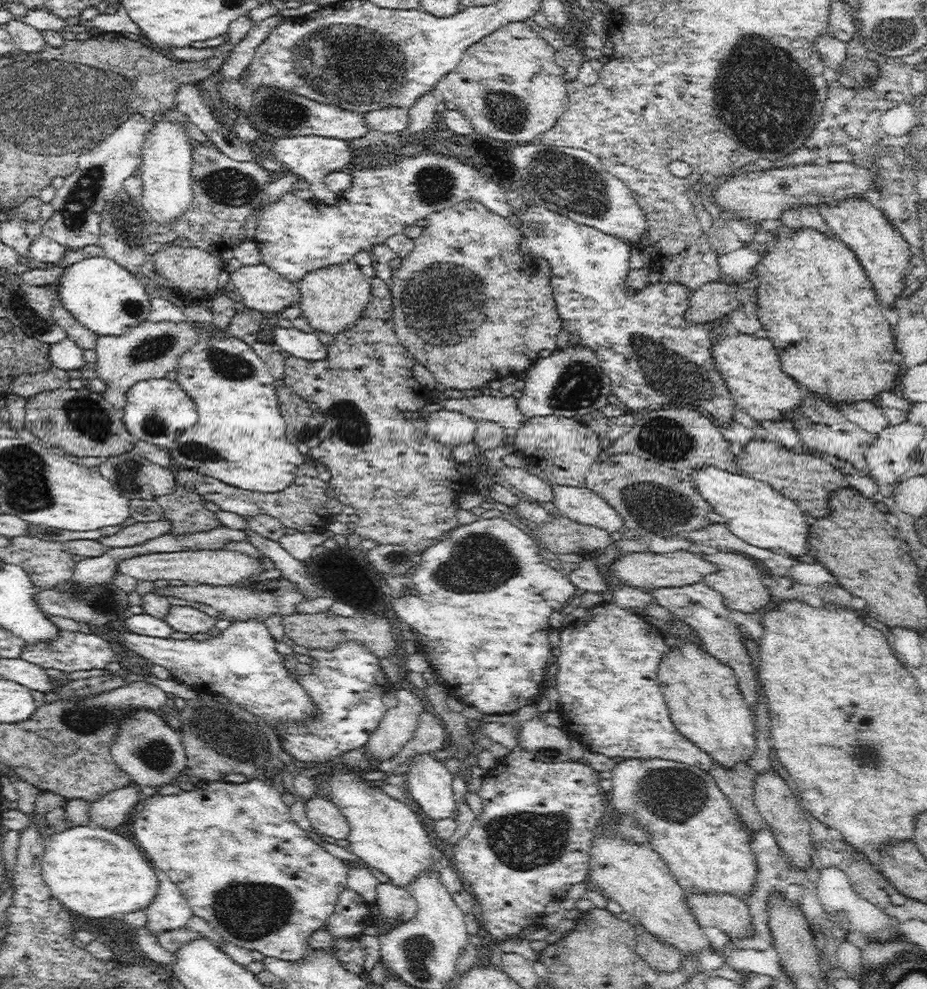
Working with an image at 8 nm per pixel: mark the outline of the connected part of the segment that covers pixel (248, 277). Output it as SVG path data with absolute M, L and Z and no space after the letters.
M267 264L242 266L229 274L235 289L243 298L243 306L260 312L280 312L300 302L300 289L296 282L286 279L278 271L270 268Z

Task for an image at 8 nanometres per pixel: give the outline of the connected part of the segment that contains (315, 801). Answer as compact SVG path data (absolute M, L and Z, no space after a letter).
M312 797L305 804L305 812L313 828L313 835L324 834L336 840L346 839L349 835L347 818L331 800Z

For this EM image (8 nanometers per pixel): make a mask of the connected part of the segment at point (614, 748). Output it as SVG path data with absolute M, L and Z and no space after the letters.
M624 584L614 585L611 589L611 600L590 606L582 618L569 620L559 632L560 642L556 652L558 674L553 685L559 694L562 727L590 752L605 754L610 758L623 756L626 759L675 760L709 772L713 758L678 734L674 723L670 722L666 701L660 692L658 666L664 652L670 650L670 646L664 644L666 634L658 632L659 623L650 614L634 612L634 608L646 609L648 604L657 604L654 595L651 590Z

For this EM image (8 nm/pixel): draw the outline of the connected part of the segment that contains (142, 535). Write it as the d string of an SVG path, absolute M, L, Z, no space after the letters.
M164 518L150 523L136 523L121 529L114 536L100 538L99 542L110 548L128 548L128 546L140 546L158 536L168 534L172 530L172 525Z

